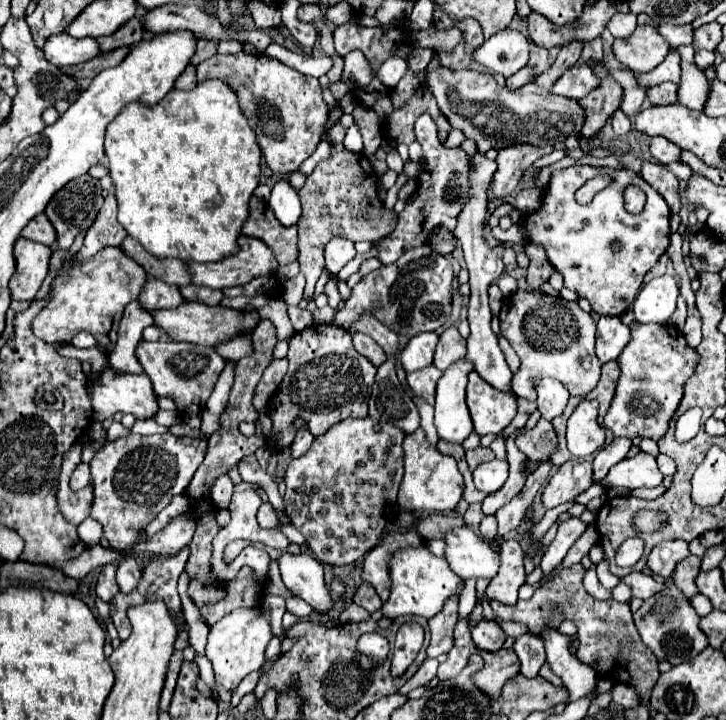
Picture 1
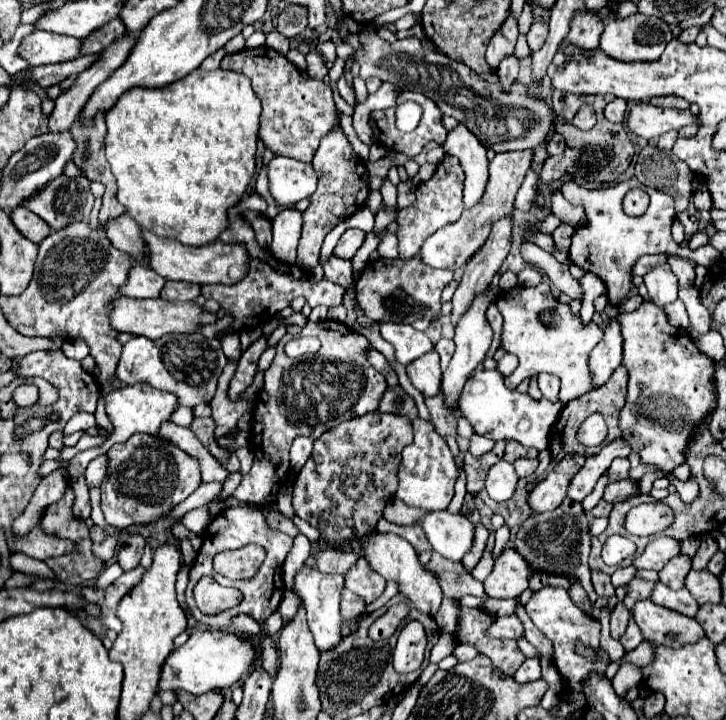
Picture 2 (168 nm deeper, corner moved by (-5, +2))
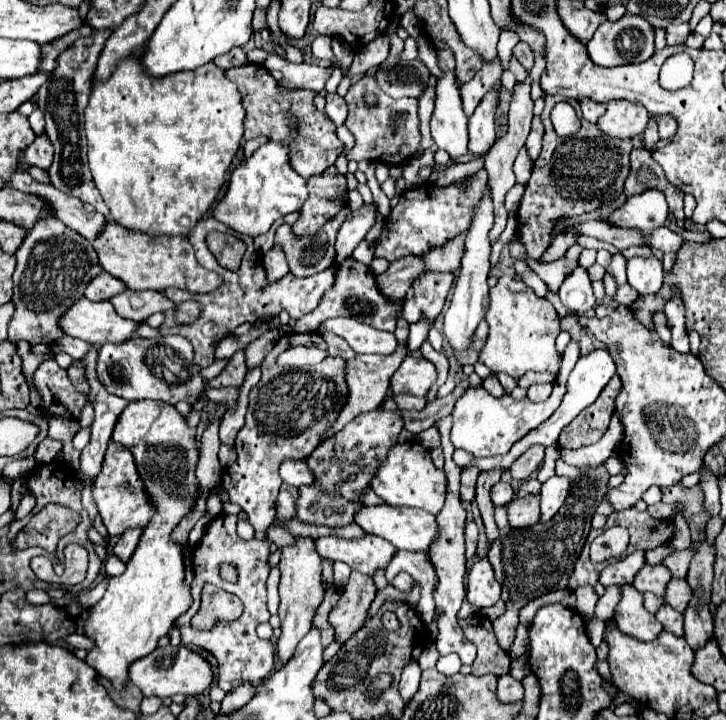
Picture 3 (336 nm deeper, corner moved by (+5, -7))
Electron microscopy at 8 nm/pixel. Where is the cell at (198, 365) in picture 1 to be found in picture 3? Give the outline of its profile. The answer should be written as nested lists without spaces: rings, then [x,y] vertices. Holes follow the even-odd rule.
[[[177,334],[161,338],[131,338],[125,344],[105,344],[99,348],[97,378],[109,394],[125,400],[163,400],[177,404],[181,400],[195,404],[205,392],[201,366],[193,362],[193,344]]]

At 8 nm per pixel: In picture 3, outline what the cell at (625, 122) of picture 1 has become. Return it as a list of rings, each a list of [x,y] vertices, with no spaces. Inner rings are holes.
[[[579,100],[581,102],[581,110],[583,110],[583,118],[597,124],[597,118],[601,118],[601,114],[605,114],[605,106],[599,104],[599,102],[593,102],[593,100]]]

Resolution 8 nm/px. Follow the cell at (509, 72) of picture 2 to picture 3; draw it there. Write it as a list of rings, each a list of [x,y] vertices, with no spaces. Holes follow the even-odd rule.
[[[495,84],[479,102],[475,114],[469,118],[469,152],[477,156],[485,154],[497,140],[495,112],[497,112],[499,92],[501,92],[501,84]]]

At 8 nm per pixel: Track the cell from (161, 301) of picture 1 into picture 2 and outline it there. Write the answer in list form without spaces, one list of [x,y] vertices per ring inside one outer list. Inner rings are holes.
[[[133,263],[127,275],[127,281],[119,287],[119,293],[127,297],[137,297],[137,299],[159,297],[159,289],[163,289],[163,285],[165,285],[163,277],[159,277],[153,269]]]

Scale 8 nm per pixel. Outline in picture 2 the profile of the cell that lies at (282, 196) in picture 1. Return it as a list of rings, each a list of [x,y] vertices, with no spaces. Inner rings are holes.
[[[283,209],[273,221],[271,253],[279,261],[295,263],[299,235],[301,235],[301,213],[297,209]]]

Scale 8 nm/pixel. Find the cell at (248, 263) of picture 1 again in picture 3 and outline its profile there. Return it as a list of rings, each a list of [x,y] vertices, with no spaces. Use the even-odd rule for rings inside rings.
[[[109,222],[107,228],[101,232],[101,236],[93,242],[93,248],[99,254],[99,264],[103,266],[105,272],[109,272],[111,276],[123,280],[131,290],[165,290],[165,288],[181,288],[187,292],[213,292],[217,290],[217,286],[221,286],[221,278],[207,272],[195,258],[193,254],[193,246],[189,246],[187,238],[181,236],[159,236],[159,238],[149,238],[145,234],[139,232],[131,232],[123,226],[119,226],[117,222]]]

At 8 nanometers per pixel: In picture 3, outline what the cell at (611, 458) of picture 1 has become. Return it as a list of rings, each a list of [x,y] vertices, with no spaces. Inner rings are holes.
[[[553,476],[549,478],[541,488],[541,520],[547,522],[551,516],[557,514],[561,504],[565,504],[565,498],[569,496],[569,490],[573,490],[573,480],[565,476]]]

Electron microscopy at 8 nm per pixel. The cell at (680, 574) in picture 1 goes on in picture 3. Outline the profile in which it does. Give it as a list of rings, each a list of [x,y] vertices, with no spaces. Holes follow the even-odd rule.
[[[659,564],[659,566],[643,566],[641,572],[635,576],[633,580],[633,586],[639,590],[639,592],[653,592],[655,596],[665,596],[665,586],[669,584],[673,576],[669,574],[669,568]]]

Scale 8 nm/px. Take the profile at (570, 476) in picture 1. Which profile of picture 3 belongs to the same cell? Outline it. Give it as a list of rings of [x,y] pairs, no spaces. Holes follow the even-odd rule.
[[[529,494],[525,498],[515,498],[509,502],[509,524],[511,528],[527,528],[539,522],[539,494]]]

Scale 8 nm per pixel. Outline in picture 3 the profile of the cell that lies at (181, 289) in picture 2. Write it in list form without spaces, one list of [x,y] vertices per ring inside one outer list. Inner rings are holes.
[[[127,290],[119,296],[113,296],[111,302],[123,318],[131,318],[135,322],[145,322],[151,314],[173,308],[173,302],[165,298],[163,292],[155,292],[155,290],[145,290],[145,292]]]

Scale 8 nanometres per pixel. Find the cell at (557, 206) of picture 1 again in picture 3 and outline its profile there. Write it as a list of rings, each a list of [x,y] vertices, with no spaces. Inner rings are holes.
[[[647,190],[637,196],[629,196],[621,208],[615,208],[605,222],[619,228],[639,230],[645,238],[661,226],[665,226],[669,212],[665,196],[659,190]]]

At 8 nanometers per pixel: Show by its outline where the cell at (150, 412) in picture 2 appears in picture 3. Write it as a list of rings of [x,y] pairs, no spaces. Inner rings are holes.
[[[157,400],[129,402],[115,424],[113,442],[119,442],[133,452],[145,490],[151,500],[157,502],[157,514],[143,530],[139,546],[127,562],[127,570],[109,580],[105,596],[93,606],[85,624],[87,636],[97,642],[95,648],[89,650],[85,662],[99,670],[99,674],[111,680],[113,688],[121,692],[129,682],[129,666],[133,660],[151,654],[157,648],[159,638],[169,634],[173,622],[191,604],[189,586],[183,584],[183,552],[171,542],[169,534],[193,508],[197,498],[199,484],[195,466],[199,452],[195,446],[195,430],[187,426],[175,406]]]

